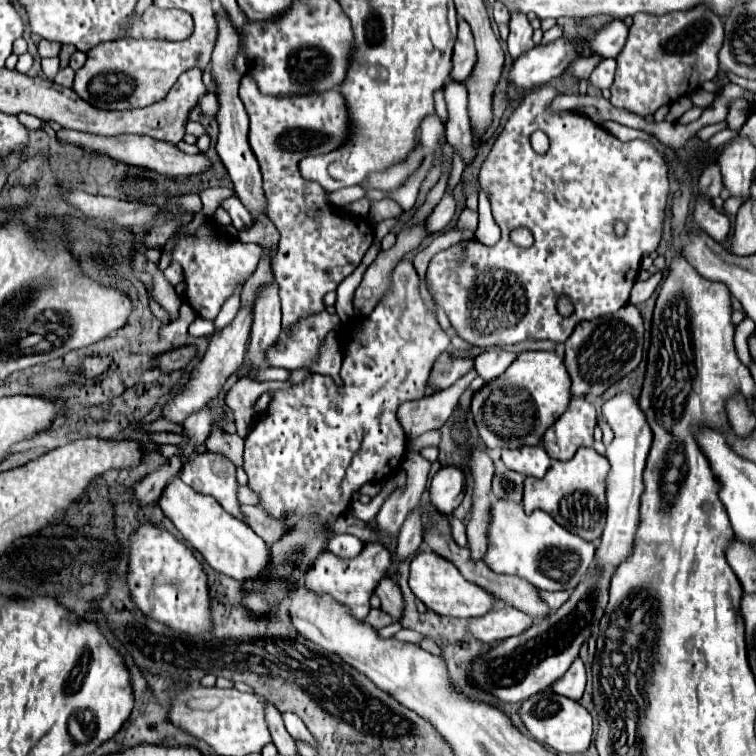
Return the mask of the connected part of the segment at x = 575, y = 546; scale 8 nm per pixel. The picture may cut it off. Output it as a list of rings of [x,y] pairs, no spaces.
[[[505,500],[493,502],[489,550],[483,558],[493,572],[519,576],[539,590],[573,590],[593,562],[593,556],[593,542],[567,532],[547,512],[535,510],[527,516],[521,504],[511,504]]]

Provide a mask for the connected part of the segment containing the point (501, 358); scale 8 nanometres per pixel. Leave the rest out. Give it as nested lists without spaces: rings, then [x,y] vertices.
[[[499,350],[499,352],[485,352],[481,356],[475,358],[475,368],[479,372],[481,378],[485,378],[487,382],[497,378],[501,372],[507,370],[507,366],[511,366],[511,362],[517,358],[515,352],[505,352],[505,350]]]

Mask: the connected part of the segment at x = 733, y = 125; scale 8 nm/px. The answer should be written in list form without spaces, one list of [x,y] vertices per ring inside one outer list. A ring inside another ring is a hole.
[[[735,100],[731,106],[729,106],[729,116],[727,116],[727,124],[731,130],[737,130],[743,126],[743,122],[747,120],[747,114],[749,114],[749,104],[745,100]]]

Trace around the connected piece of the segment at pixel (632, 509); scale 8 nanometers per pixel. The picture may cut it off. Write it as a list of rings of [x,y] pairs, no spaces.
[[[623,392],[613,396],[603,404],[603,416],[615,432],[613,442],[607,446],[607,460],[611,462],[611,472],[607,476],[607,526],[601,536],[601,544],[595,558],[595,568],[617,568],[633,550],[633,536],[639,524],[639,498],[643,492],[643,468],[647,452],[651,448],[651,428],[639,408],[639,402]]]

